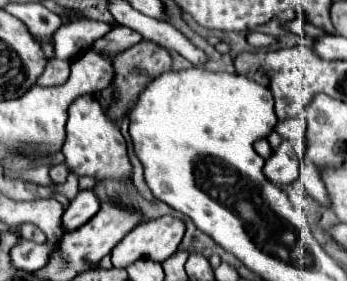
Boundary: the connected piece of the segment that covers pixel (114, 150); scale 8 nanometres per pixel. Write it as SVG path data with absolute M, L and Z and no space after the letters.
M82 95L68 109L66 141L64 141L62 153L66 155L66 163L50 167L50 177L52 177L54 185L64 183L64 177L68 175L70 167L76 175L96 177L98 181L124 179L124 177L132 175L132 165L130 165L128 155L126 155L126 141L124 141L118 125L112 123L110 117L100 107L100 103L96 103L94 95Z

